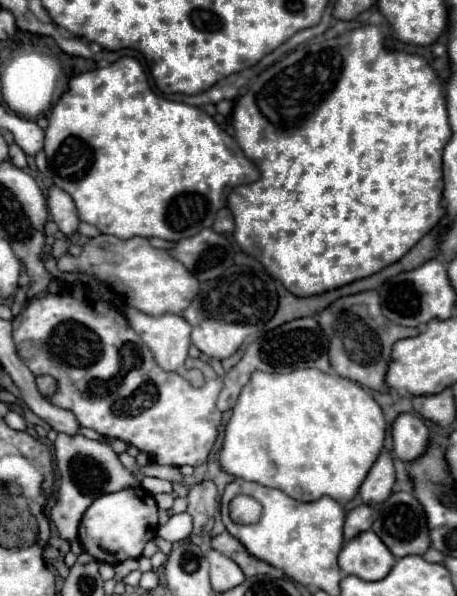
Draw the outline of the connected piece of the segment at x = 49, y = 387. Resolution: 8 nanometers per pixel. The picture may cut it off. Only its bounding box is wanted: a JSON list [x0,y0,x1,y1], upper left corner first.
[37,376,57,396]

